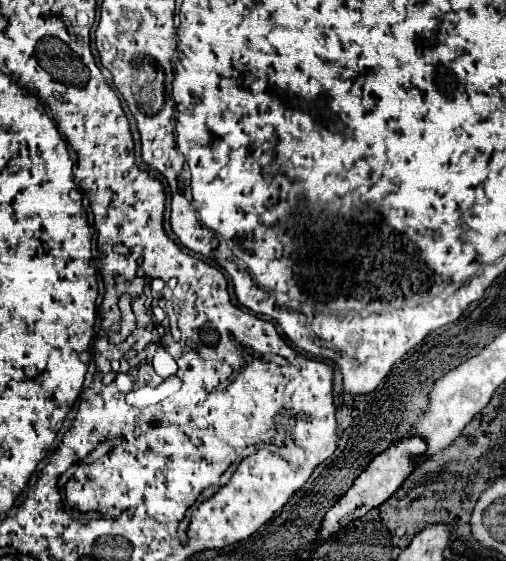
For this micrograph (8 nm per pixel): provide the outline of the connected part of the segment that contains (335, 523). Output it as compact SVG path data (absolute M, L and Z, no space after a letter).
M411 434L411 436L403 436L403 438L395 440L385 452L377 454L377 456L371 460L371 464L363 470L363 474L353 482L353 486L345 492L345 496L341 496L339 502L325 514L321 538L325 540L327 536L335 534L339 528L347 526L351 520L365 516L365 514L367 514L371 508L375 508L375 506L381 506L381 504L403 484L403 480L415 470L415 466L417 466L415 458L425 456L425 452L427 452L425 438Z

